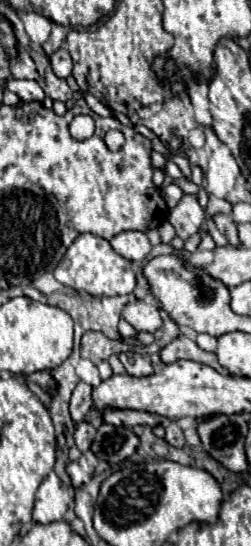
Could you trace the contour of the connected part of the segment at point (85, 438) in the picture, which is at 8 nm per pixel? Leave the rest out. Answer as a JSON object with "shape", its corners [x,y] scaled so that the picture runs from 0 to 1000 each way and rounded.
{"shape":[[[327,771],[319,778],[303,778],[303,793],[295,793],[295,811],[303,811],[303,819],[319,822],[319,830],[343,830],[343,826],[359,822],[359,811],[367,811],[375,797],[382,797],[382,786],[375,786],[375,782],[359,778],[359,775]]]}

